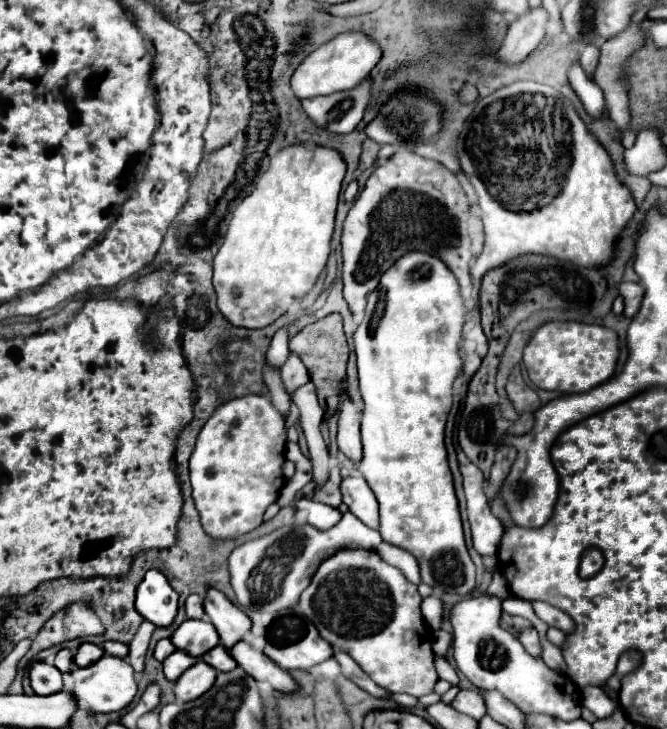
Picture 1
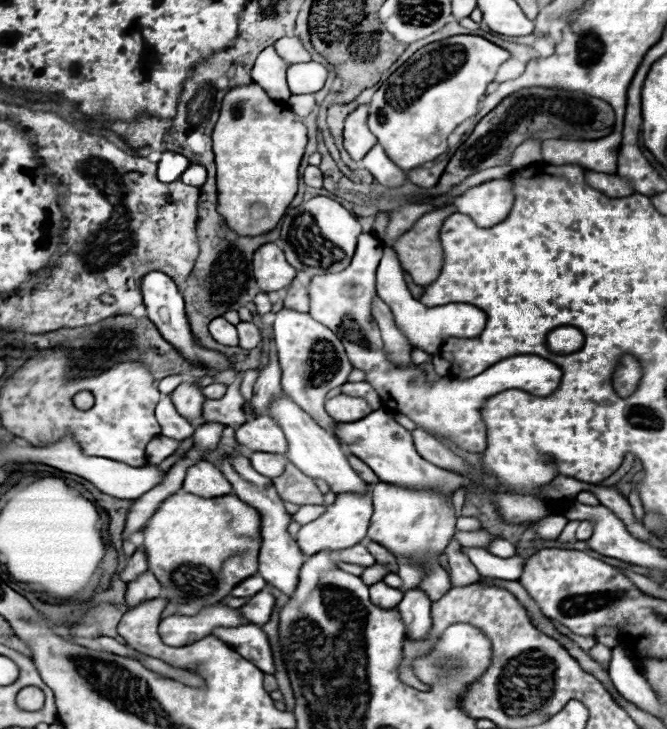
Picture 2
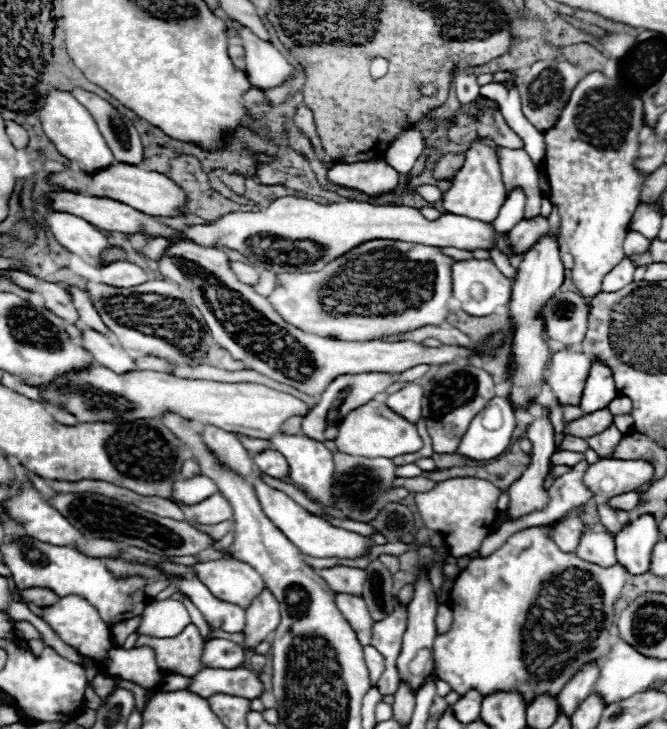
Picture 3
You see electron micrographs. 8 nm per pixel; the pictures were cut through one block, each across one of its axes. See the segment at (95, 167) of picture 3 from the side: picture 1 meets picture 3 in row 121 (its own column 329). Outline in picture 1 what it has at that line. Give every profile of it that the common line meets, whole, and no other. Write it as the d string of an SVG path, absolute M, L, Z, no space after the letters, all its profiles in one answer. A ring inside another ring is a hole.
M344 32L342 36L336 36L334 40L314 50L296 68L292 76L292 90L300 100L310 96L326 96L338 90L350 90L358 86L360 80L364 80L380 60L382 60L382 48L380 44L374 44L370 36L366 36L364 32Z

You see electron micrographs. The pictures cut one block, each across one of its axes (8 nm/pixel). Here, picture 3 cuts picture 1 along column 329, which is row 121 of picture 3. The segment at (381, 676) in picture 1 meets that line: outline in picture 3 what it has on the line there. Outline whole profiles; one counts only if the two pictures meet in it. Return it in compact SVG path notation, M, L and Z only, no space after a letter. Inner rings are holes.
M592 72L578 82L572 92L568 106L564 108L560 120L554 128L544 132L546 140L546 160L544 172L550 182L552 202L560 212L560 238L566 250L574 258L572 282L578 288L580 296L592 306L596 294L600 294L602 278L624 258L624 234L628 232L630 218L638 206L640 186L648 176L642 176L634 170L634 158L638 156L638 134L642 130L642 100L632 92L624 90L618 80L608 80L602 72Z

